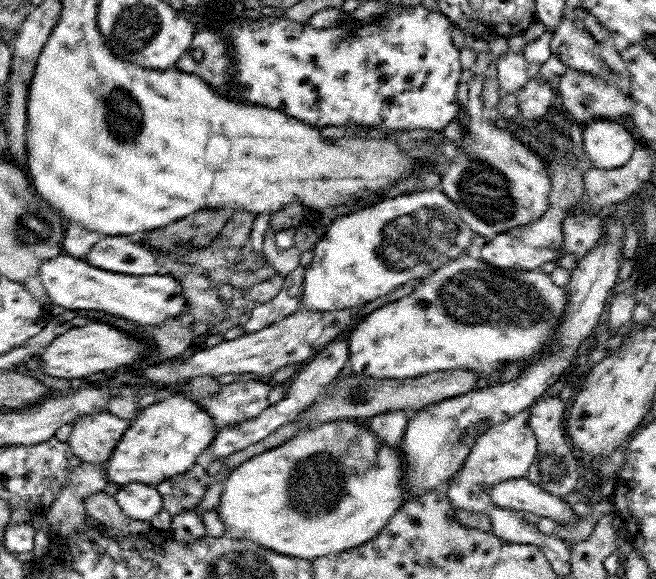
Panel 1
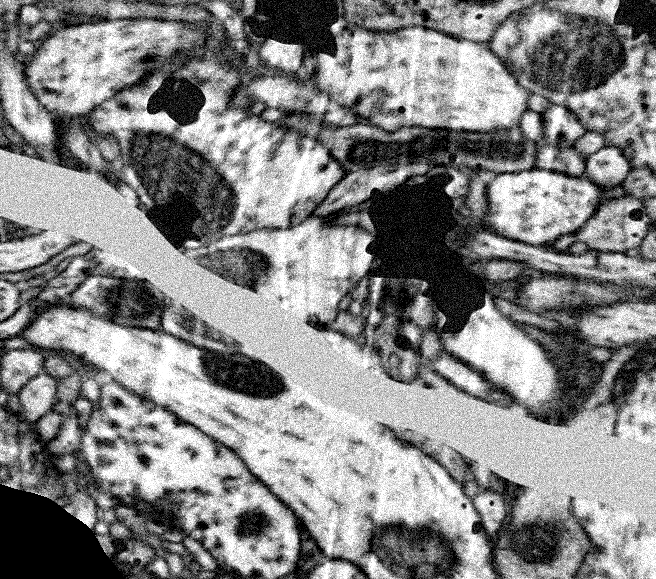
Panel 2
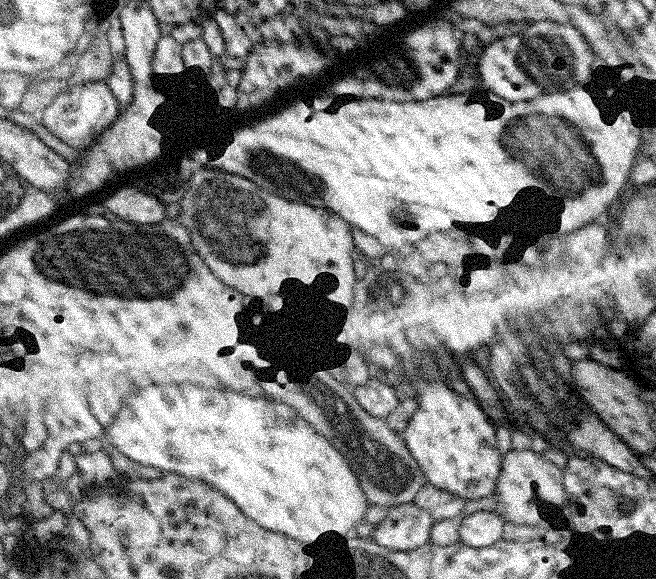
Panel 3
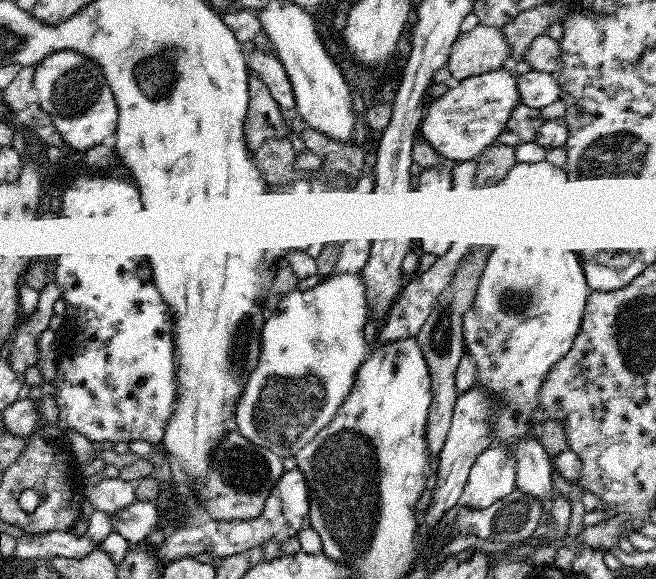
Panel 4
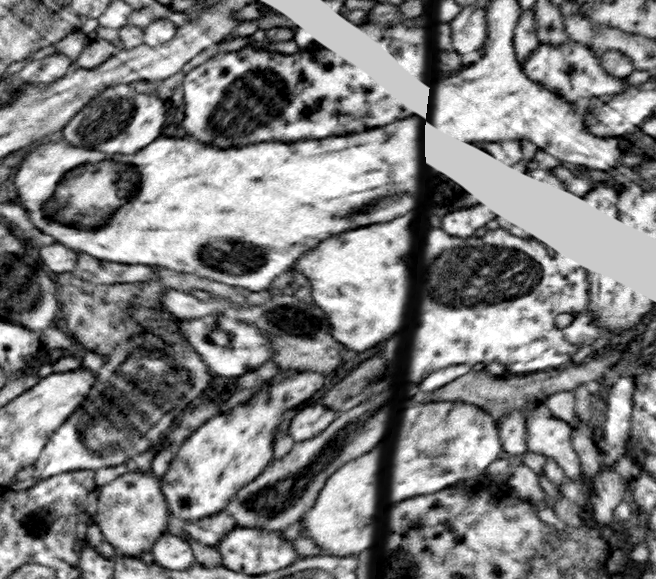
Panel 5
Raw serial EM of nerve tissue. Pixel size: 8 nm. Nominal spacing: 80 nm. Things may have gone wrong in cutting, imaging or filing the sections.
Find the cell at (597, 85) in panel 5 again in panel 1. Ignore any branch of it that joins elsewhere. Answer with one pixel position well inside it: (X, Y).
(604, 145)

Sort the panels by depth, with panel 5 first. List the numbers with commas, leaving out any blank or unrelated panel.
5, 3, 2, 4, 1

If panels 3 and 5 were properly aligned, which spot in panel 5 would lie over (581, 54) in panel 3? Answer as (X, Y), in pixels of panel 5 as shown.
(76, 114)

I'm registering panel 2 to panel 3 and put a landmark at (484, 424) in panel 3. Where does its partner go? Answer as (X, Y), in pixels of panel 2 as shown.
(543, 240)

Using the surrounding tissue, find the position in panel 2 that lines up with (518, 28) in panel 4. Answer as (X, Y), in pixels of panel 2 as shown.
(655, 210)

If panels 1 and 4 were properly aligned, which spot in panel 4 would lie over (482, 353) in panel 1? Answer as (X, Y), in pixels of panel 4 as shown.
(402, 475)

